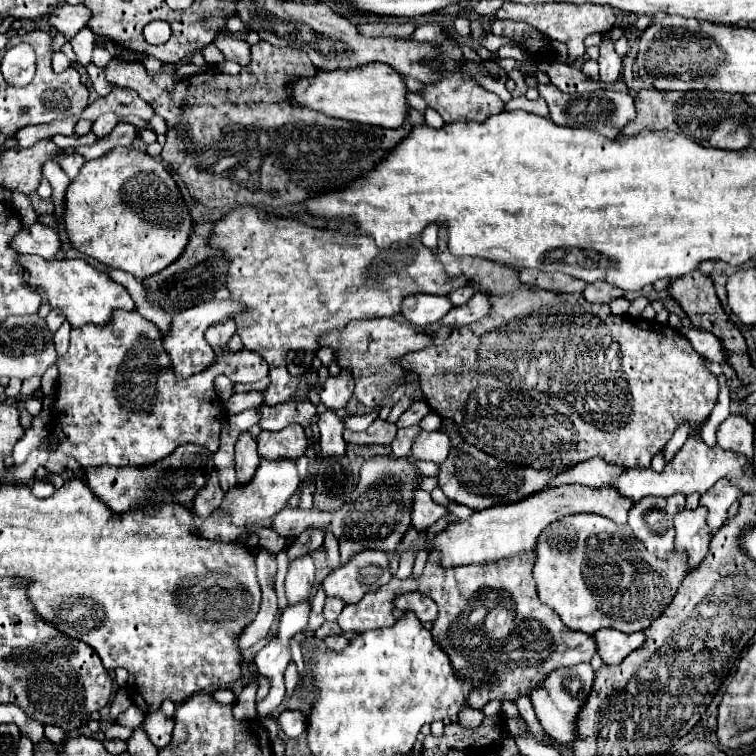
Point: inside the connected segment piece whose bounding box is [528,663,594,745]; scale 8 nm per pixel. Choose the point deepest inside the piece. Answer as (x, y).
(556, 701)

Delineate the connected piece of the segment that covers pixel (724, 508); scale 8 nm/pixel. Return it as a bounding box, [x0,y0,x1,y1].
[700,479,742,533]

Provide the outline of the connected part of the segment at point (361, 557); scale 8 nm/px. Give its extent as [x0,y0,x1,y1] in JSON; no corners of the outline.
[322,551,392,603]

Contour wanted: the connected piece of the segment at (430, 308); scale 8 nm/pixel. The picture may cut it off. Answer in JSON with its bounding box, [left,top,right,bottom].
[402,293,450,325]

